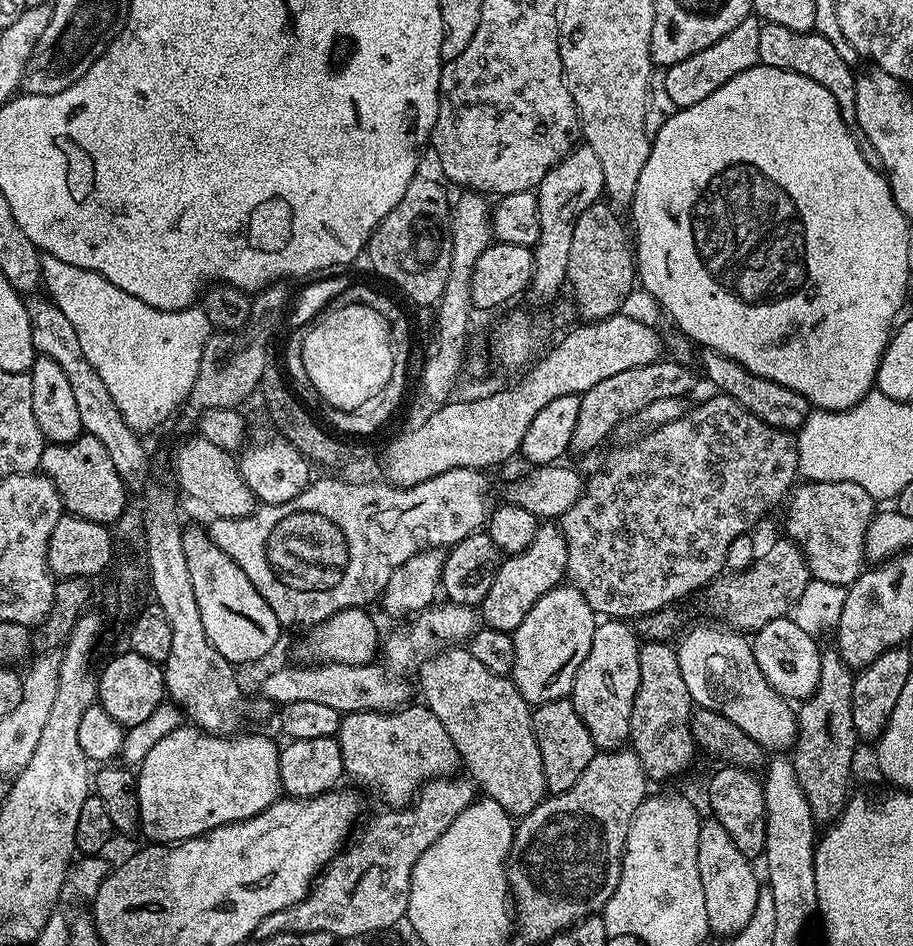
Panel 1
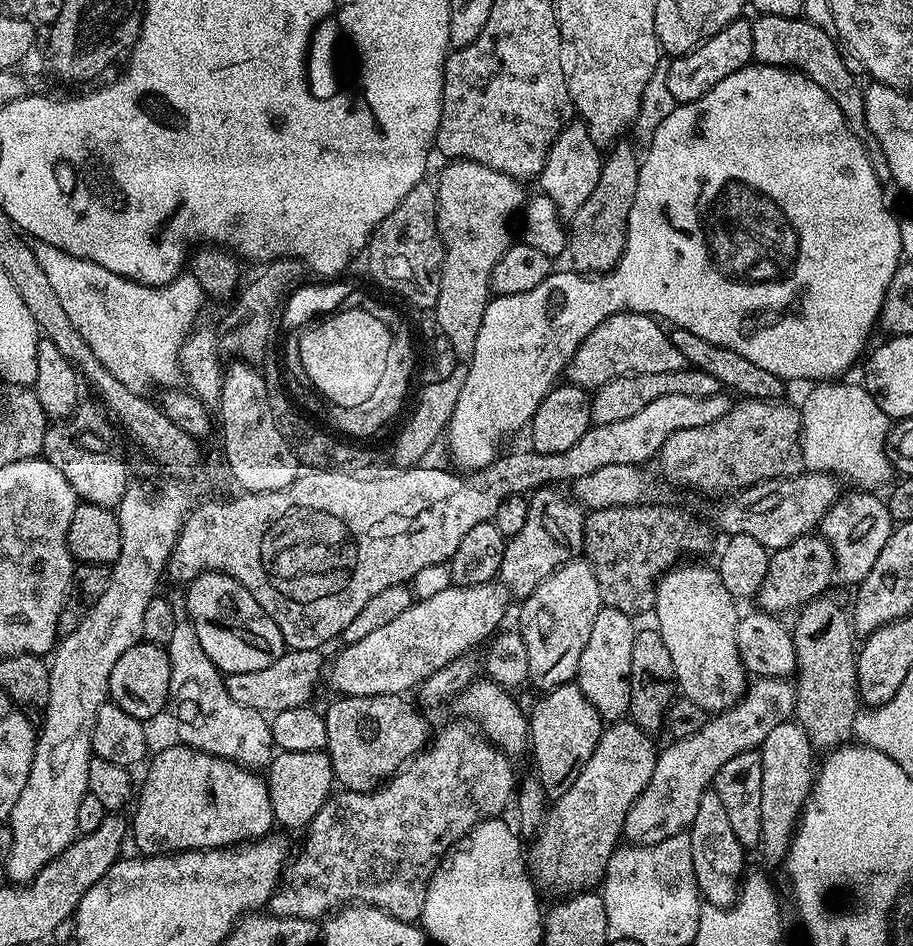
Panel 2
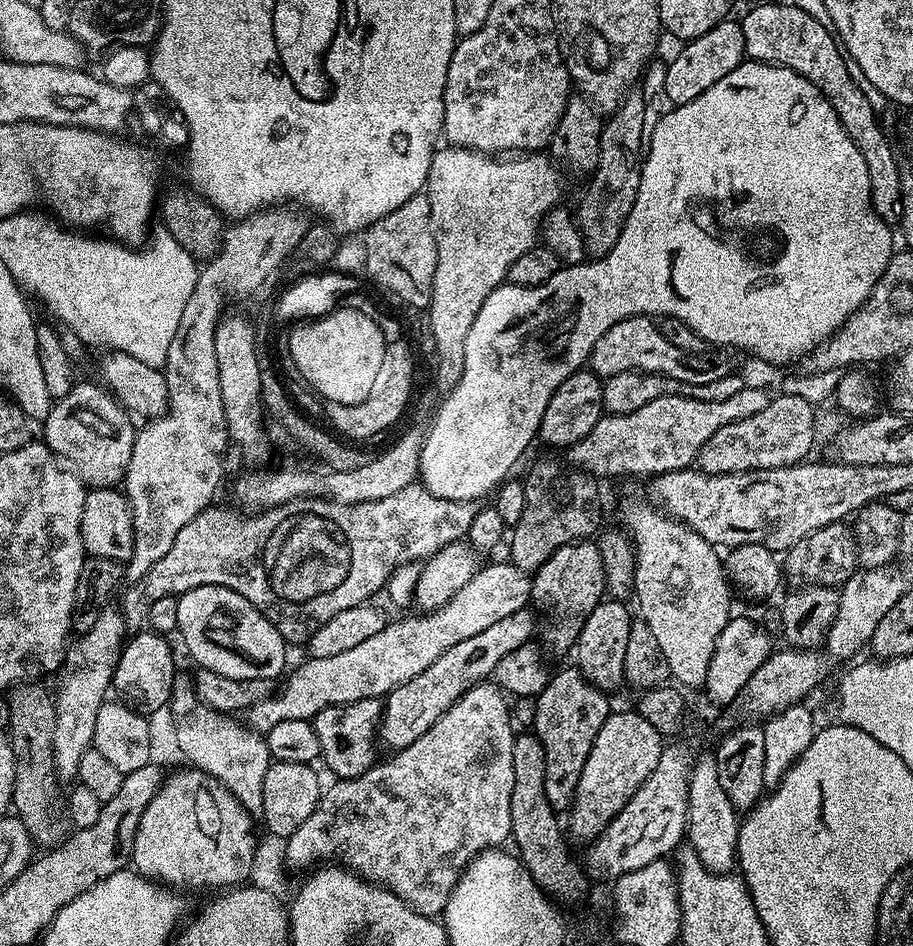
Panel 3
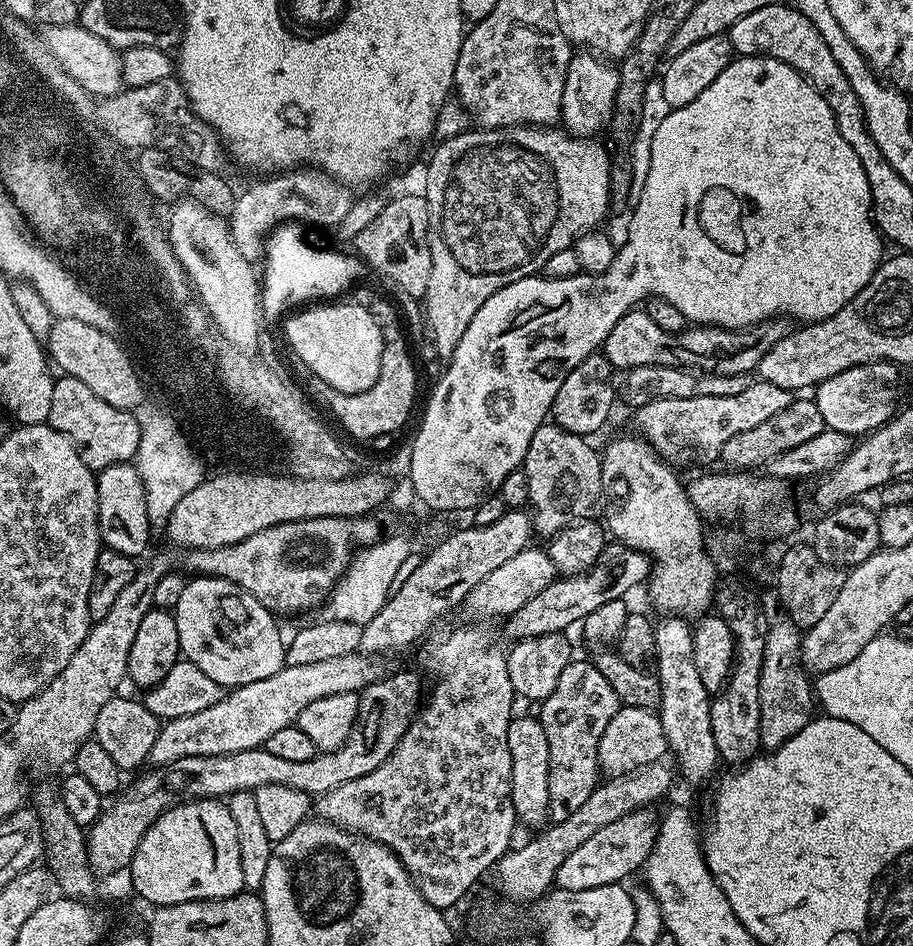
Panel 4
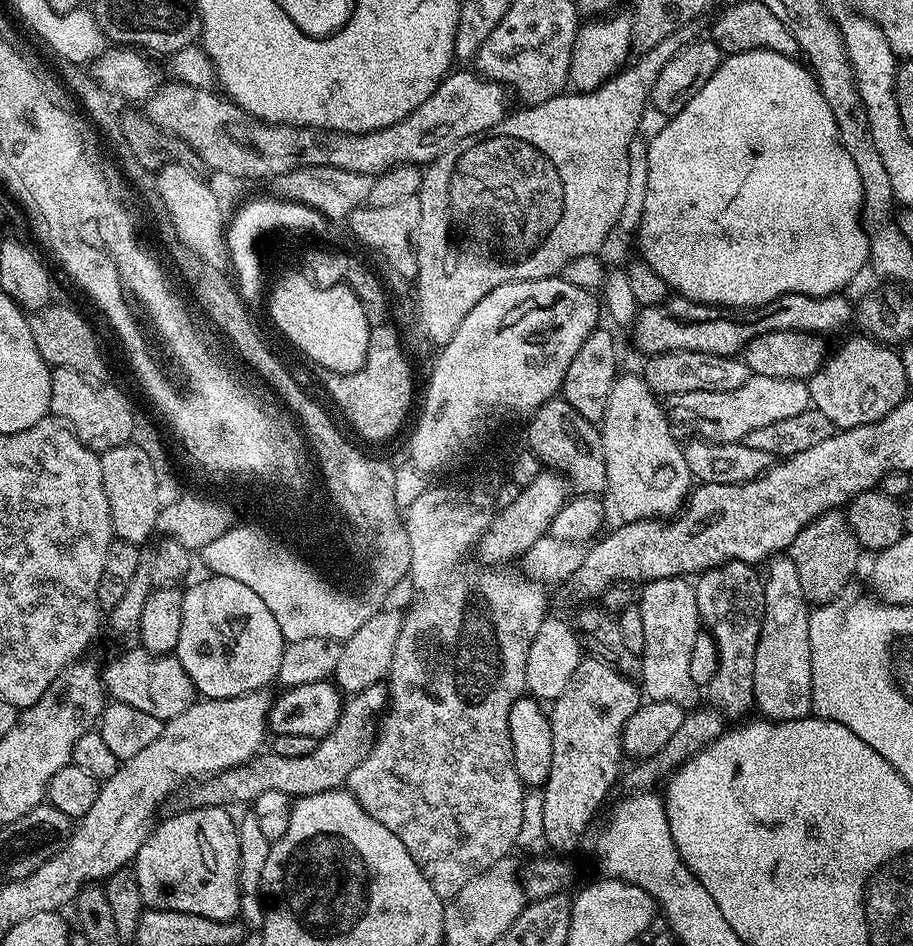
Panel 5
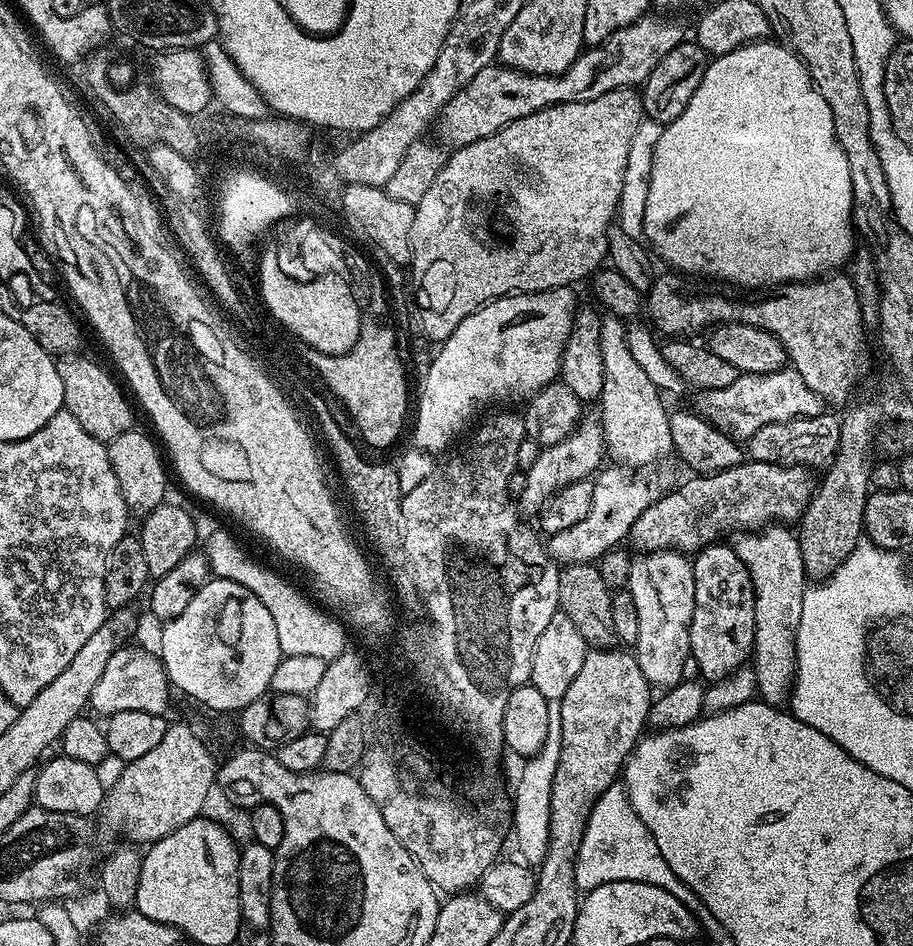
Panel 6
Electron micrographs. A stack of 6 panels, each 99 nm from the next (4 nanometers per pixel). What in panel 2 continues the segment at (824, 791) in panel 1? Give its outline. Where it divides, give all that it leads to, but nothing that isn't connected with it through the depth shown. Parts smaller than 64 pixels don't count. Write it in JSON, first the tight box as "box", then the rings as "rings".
{"box":[790,598,860,750],"rings":[[[817,598],[810,603],[805,604],[803,608],[795,613],[796,625],[791,625],[790,631],[792,633],[792,641],[794,642],[794,650],[796,651],[796,672],[798,675],[794,680],[794,687],[796,690],[796,710],[794,713],[795,723],[800,725],[801,730],[806,734],[806,738],[810,738],[813,749],[831,750],[833,748],[841,747],[853,739],[852,727],[856,721],[856,714],[858,705],[860,704],[860,693],[856,690],[856,654],[858,651],[857,645],[852,645],[852,638],[854,639],[854,631],[852,622],[847,611],[843,612],[834,601],[828,600],[829,598]]]}

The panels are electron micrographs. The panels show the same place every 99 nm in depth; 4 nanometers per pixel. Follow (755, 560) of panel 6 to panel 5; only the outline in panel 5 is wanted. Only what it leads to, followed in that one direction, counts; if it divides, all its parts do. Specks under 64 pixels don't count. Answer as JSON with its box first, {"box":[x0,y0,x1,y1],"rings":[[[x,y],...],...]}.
{"box":[752,554,812,720],"rings":[[[780,554],[767,565],[768,576],[763,577],[764,581],[764,617],[762,618],[762,630],[758,638],[758,650],[754,650],[754,690],[752,699],[754,708],[763,719],[766,720],[801,720],[812,712],[812,651],[810,650],[810,602],[804,596],[802,582],[798,582],[798,570],[794,570],[794,562],[787,554]]]}

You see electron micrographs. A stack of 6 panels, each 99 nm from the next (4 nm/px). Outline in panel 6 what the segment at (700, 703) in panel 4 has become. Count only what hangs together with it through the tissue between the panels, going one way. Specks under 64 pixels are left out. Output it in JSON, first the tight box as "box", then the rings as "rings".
{"box":[626,550,694,690],"rings":[[[679,550],[666,552],[646,552],[632,561],[630,578],[626,589],[634,594],[638,605],[638,642],[634,655],[642,674],[646,674],[649,685],[656,690],[667,690],[684,680],[686,658],[690,654],[690,618],[694,614],[694,570],[692,560]]]}

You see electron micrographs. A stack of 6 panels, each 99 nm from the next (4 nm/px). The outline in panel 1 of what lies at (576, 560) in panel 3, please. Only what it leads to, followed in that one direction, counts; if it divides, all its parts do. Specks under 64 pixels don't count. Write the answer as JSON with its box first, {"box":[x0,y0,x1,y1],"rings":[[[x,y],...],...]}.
{"box":[510,582,598,706],"rings":[[[568,582],[550,589],[534,602],[530,614],[522,618],[512,633],[514,670],[510,679],[527,704],[535,706],[571,697],[578,666],[582,666],[586,654],[590,654],[597,623],[598,616],[590,602]]]}

